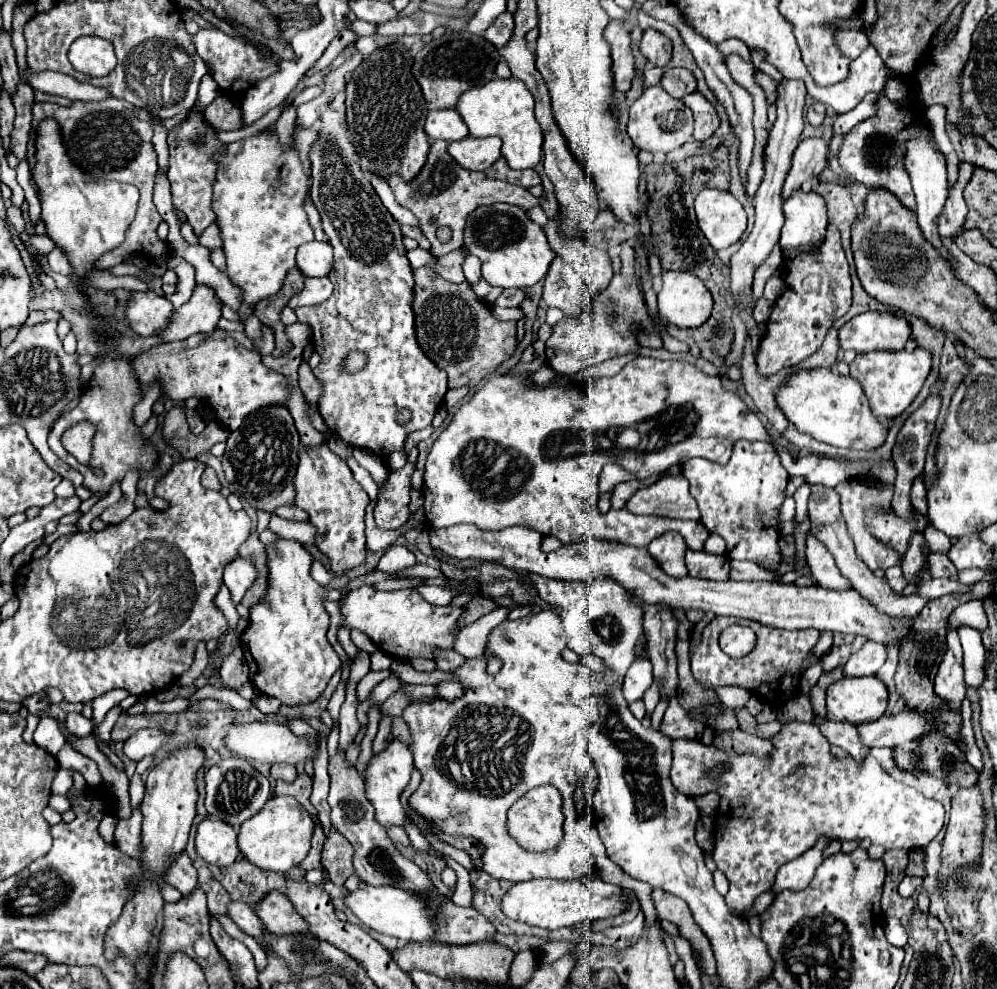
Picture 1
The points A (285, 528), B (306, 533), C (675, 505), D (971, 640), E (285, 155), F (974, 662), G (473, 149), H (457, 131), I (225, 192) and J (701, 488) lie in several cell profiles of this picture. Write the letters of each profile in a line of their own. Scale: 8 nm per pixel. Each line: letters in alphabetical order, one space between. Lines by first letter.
A B
C
D F
E I
G
H
J

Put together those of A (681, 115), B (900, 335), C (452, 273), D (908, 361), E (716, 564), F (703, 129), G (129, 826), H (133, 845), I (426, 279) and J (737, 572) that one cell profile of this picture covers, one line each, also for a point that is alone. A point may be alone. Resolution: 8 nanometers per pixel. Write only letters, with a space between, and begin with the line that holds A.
A
B
C
D
E
F
G H
I
J

